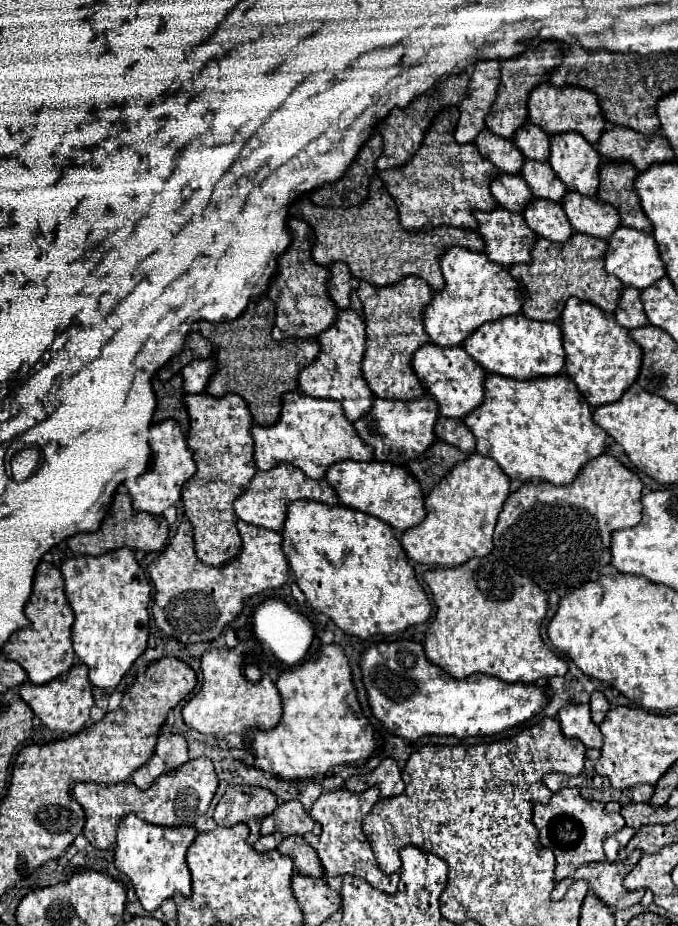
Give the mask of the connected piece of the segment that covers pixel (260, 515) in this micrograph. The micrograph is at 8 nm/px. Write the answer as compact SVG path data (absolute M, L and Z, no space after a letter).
M279 464L279 466L275 466L267 472L257 470L249 490L243 492L233 502L233 510L247 524L263 526L263 528L269 528L269 530L281 530L283 522L285 522L287 506L291 502L299 500L299 498L307 498L307 500L315 500L315 502L323 502L323 504L339 504L335 490L323 478L321 480L311 480L299 468L295 468L293 464Z

